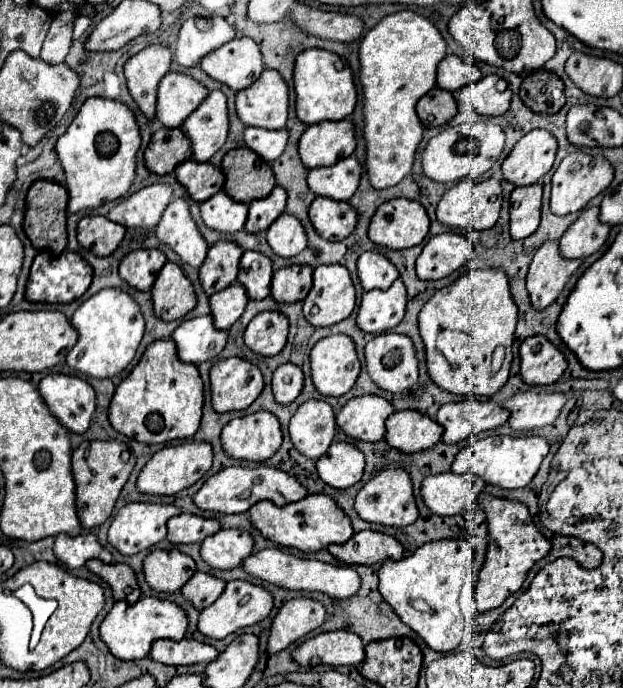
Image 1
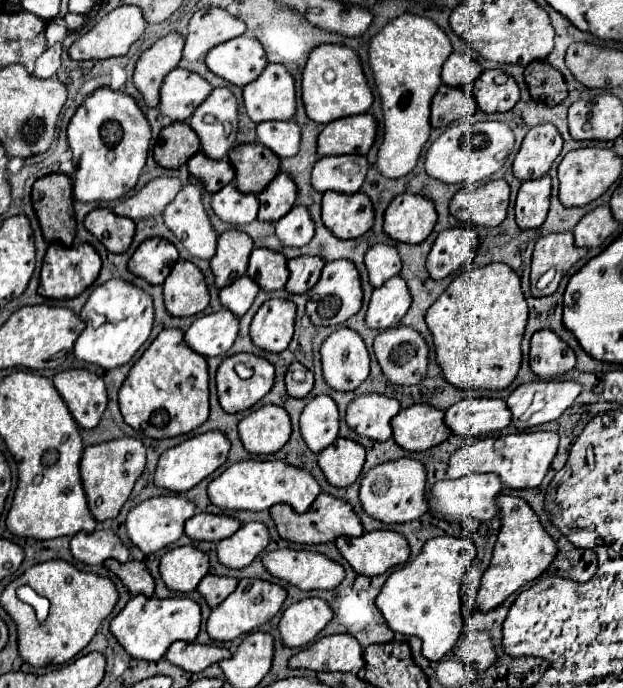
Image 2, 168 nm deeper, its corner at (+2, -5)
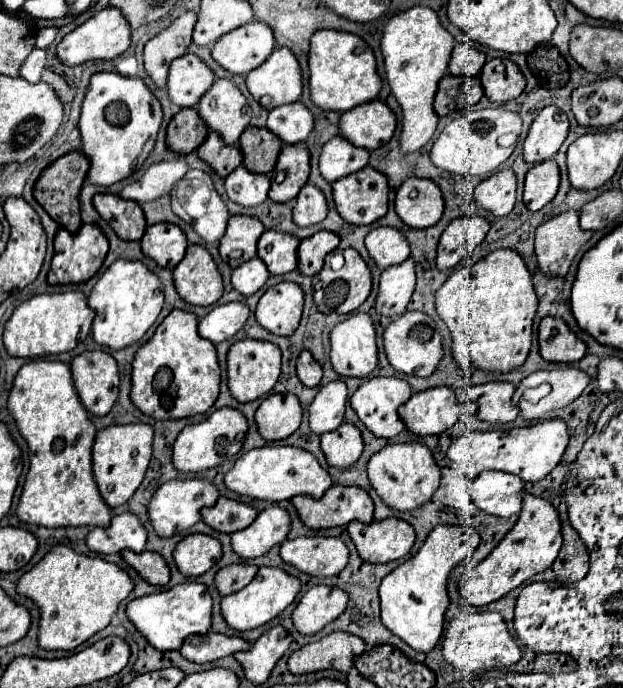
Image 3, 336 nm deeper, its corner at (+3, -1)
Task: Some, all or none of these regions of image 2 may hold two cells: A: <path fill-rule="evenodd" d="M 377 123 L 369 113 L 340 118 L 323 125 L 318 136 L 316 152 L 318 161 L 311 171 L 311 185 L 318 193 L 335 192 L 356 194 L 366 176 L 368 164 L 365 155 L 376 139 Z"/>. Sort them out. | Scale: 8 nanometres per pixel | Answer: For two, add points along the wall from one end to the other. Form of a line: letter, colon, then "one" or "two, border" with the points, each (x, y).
A: two, border (364, 155), (340, 154), (326, 155), (319, 158)

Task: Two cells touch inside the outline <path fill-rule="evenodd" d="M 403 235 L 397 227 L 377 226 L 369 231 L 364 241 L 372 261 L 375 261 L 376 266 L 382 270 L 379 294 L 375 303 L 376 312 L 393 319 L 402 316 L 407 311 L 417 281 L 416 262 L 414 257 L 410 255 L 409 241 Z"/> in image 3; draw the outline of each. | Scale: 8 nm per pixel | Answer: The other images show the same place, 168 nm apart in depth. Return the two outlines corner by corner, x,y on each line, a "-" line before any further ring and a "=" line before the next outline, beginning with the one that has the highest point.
377,226
365,237
365,247
379,269
399,265
410,256
409,241
393,226
=
412,255
401,264
382,270
375,303
376,312
393,319
402,316
407,311
416,281
416,262

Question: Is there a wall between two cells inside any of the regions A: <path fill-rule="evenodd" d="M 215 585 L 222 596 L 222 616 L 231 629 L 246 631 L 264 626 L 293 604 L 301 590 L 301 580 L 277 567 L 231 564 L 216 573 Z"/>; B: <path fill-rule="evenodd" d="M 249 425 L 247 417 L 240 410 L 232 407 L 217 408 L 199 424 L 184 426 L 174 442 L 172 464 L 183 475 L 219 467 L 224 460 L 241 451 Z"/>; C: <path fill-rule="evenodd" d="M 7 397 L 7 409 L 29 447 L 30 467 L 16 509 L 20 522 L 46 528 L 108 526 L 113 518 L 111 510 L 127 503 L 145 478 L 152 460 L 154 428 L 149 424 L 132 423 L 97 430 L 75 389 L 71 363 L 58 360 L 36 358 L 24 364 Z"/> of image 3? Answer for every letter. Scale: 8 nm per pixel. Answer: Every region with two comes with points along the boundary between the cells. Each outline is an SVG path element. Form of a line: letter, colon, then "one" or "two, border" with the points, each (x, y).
A: two, border (260, 567), (250, 582), (237, 591), (223, 597)
B: one
C: two, border (98, 430), (95, 434), (91, 450), (92, 472), (100, 496), (112, 508)

